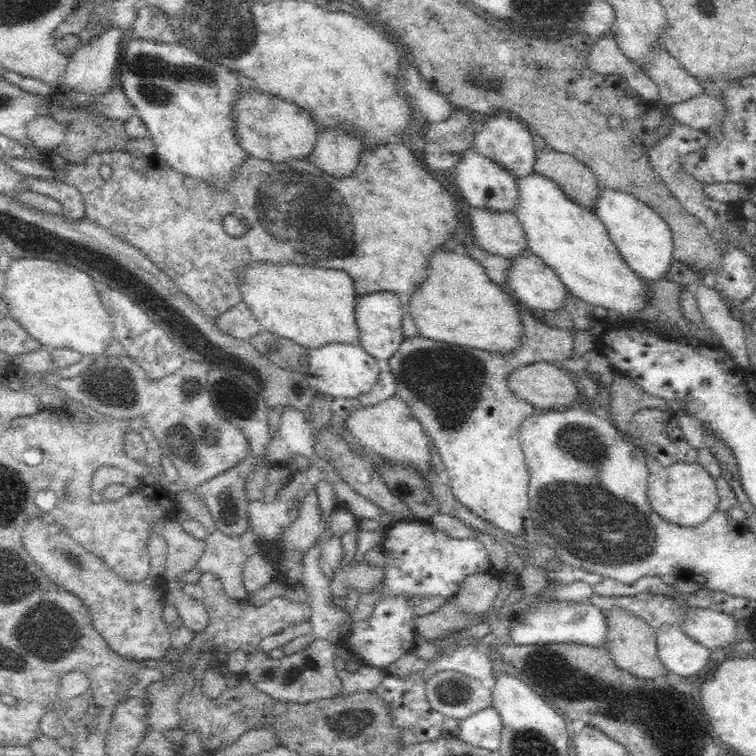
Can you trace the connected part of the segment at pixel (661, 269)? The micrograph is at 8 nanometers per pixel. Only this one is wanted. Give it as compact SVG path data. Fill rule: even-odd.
M602 188L598 204L596 204L596 218L606 226L612 242L616 244L620 256L624 262L642 278L646 280L664 280L668 276L672 264L674 264L674 234L668 222L658 216L656 210L652 210L648 204L636 200L634 196L626 192L616 192Z

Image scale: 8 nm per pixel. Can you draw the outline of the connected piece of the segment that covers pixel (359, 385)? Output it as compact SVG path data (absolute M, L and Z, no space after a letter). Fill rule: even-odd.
M326 344L324 348L308 348L308 370L306 382L320 394L330 394L334 398L356 398L364 396L364 392L372 392L376 388L376 382L380 380L380 372L386 368L382 360L376 356L370 356L362 346L356 344Z

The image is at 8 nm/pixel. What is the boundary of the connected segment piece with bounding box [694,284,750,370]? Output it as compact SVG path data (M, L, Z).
M700 284L694 288L696 294L696 304L702 312L702 318L708 328L712 328L720 340L722 348L730 352L730 356L738 362L738 366L744 370L748 368L748 340L746 340L746 330L744 324L736 318L730 316L730 308L724 304L720 294L706 284Z

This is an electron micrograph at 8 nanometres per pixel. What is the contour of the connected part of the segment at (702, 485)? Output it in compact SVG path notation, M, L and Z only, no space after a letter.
M646 452L646 466L650 472L648 478L648 504L652 510L664 520L686 526L686 528L696 528L698 524L704 524L708 516L718 512L720 506L720 496L716 488L716 476L712 476L702 464L698 462L676 462L670 468L664 468L656 458L652 458Z

